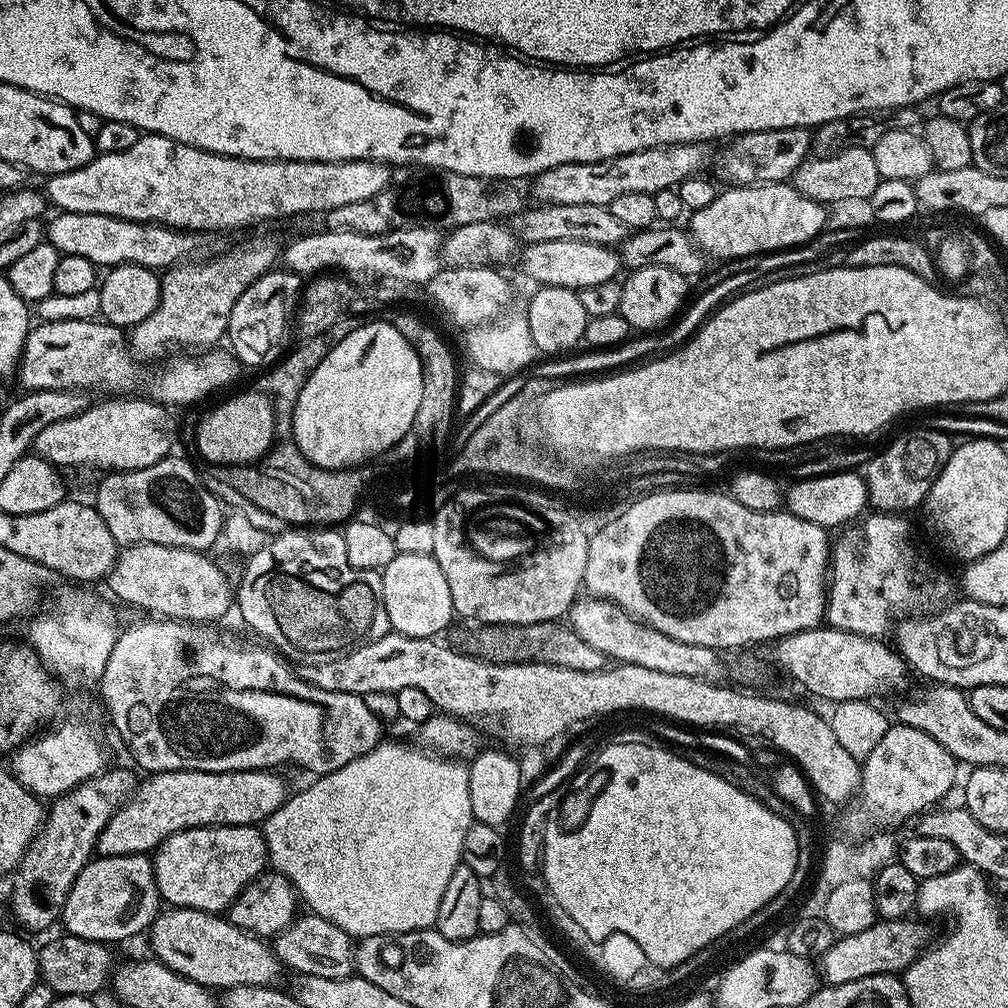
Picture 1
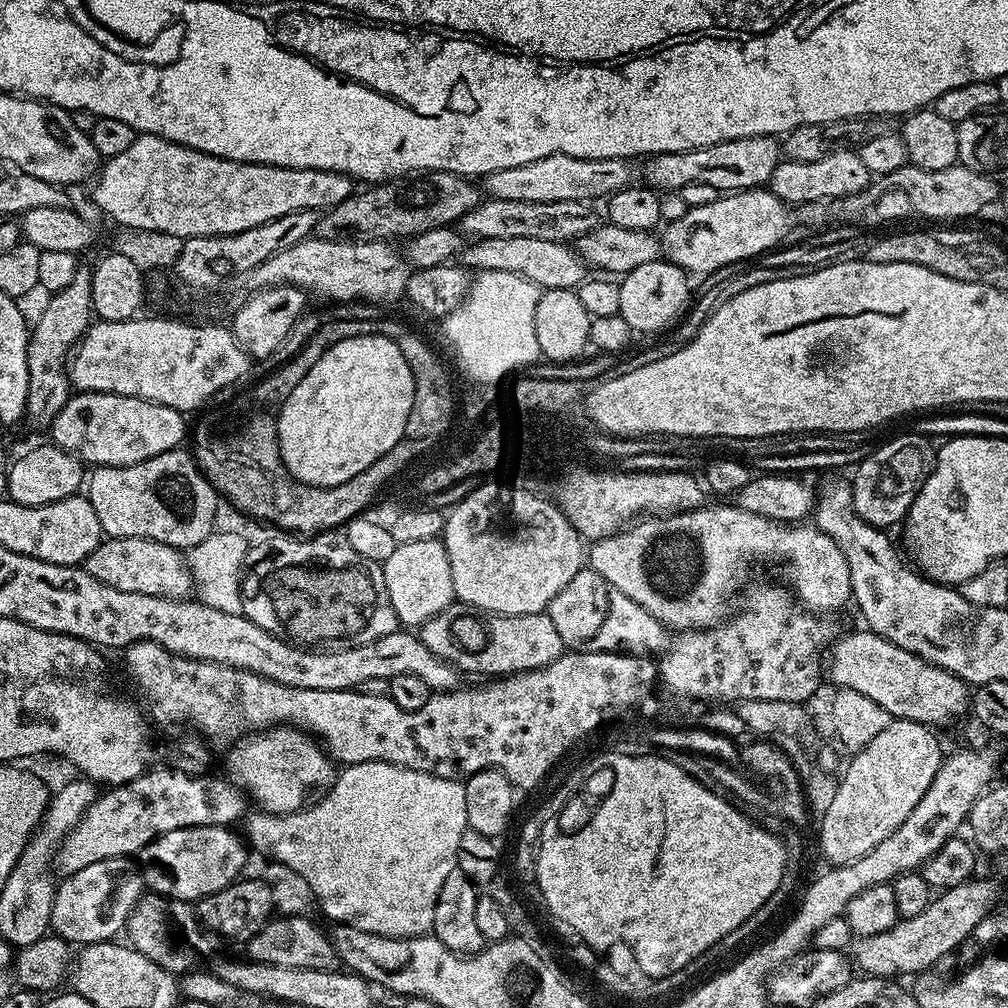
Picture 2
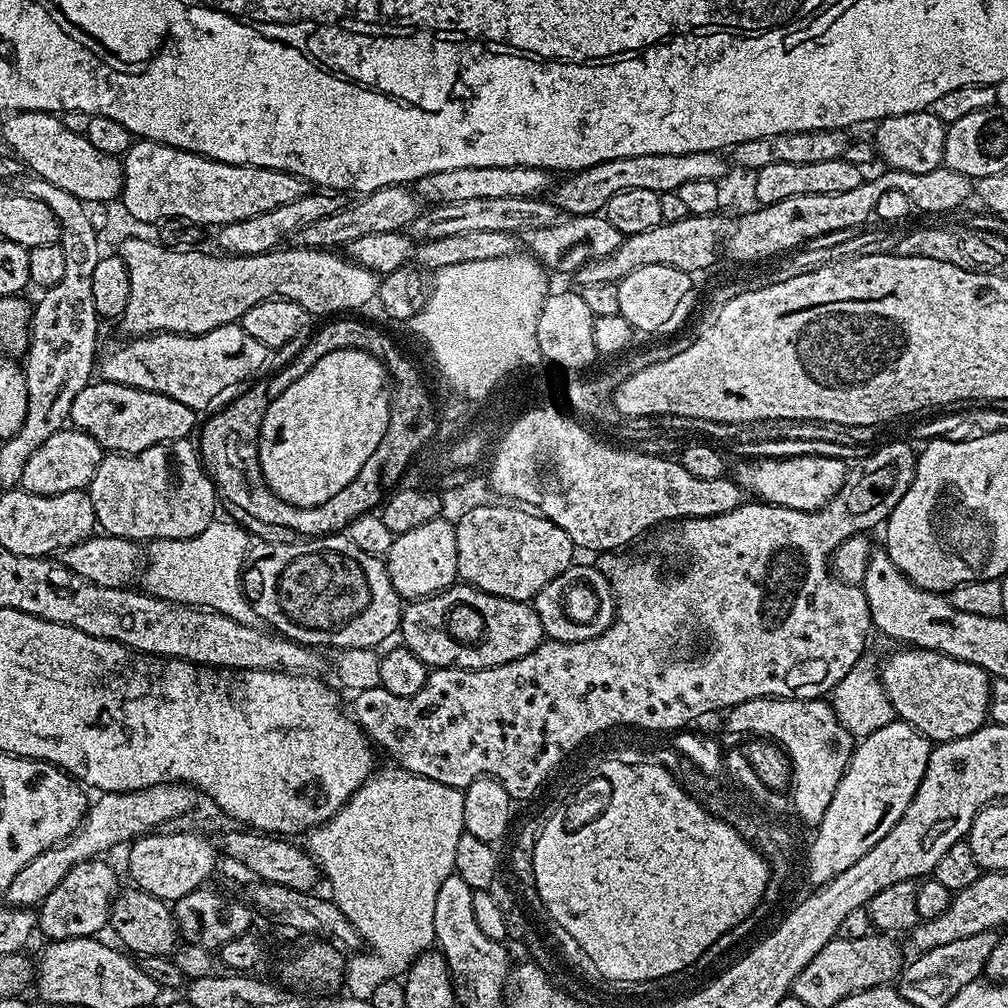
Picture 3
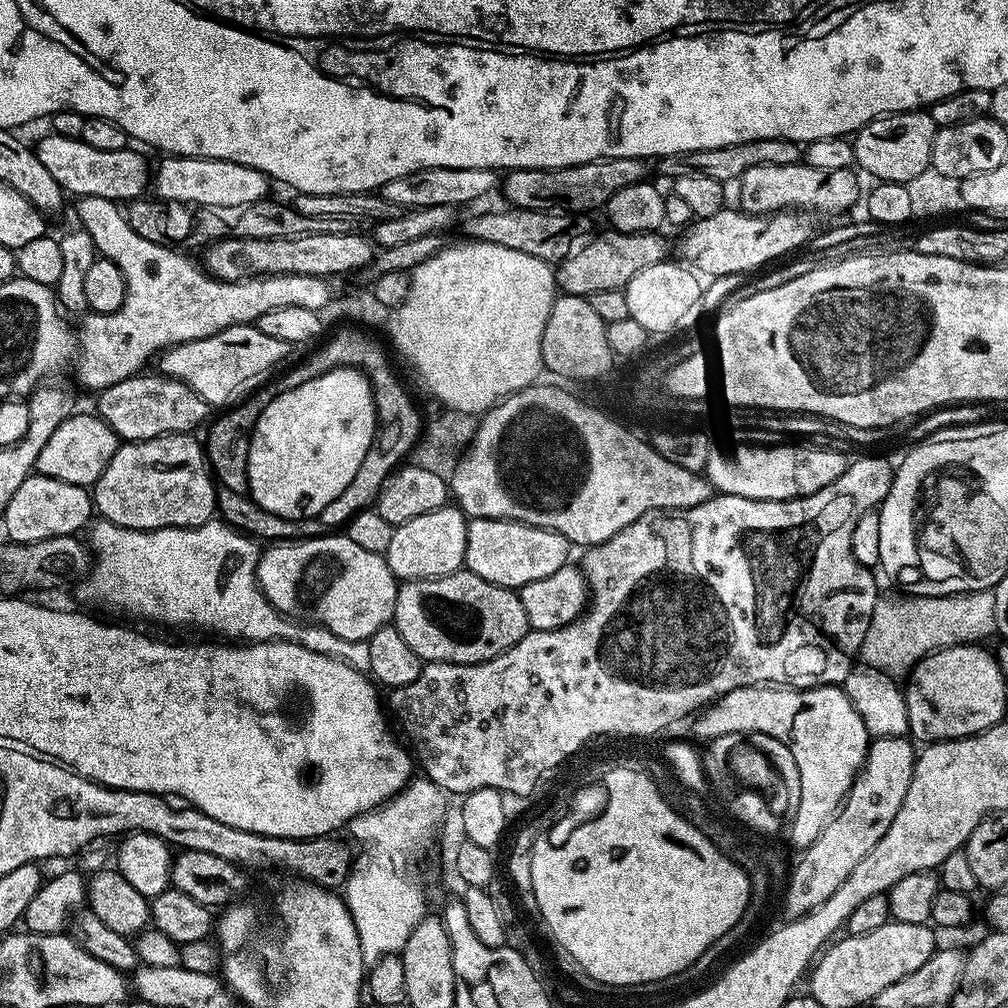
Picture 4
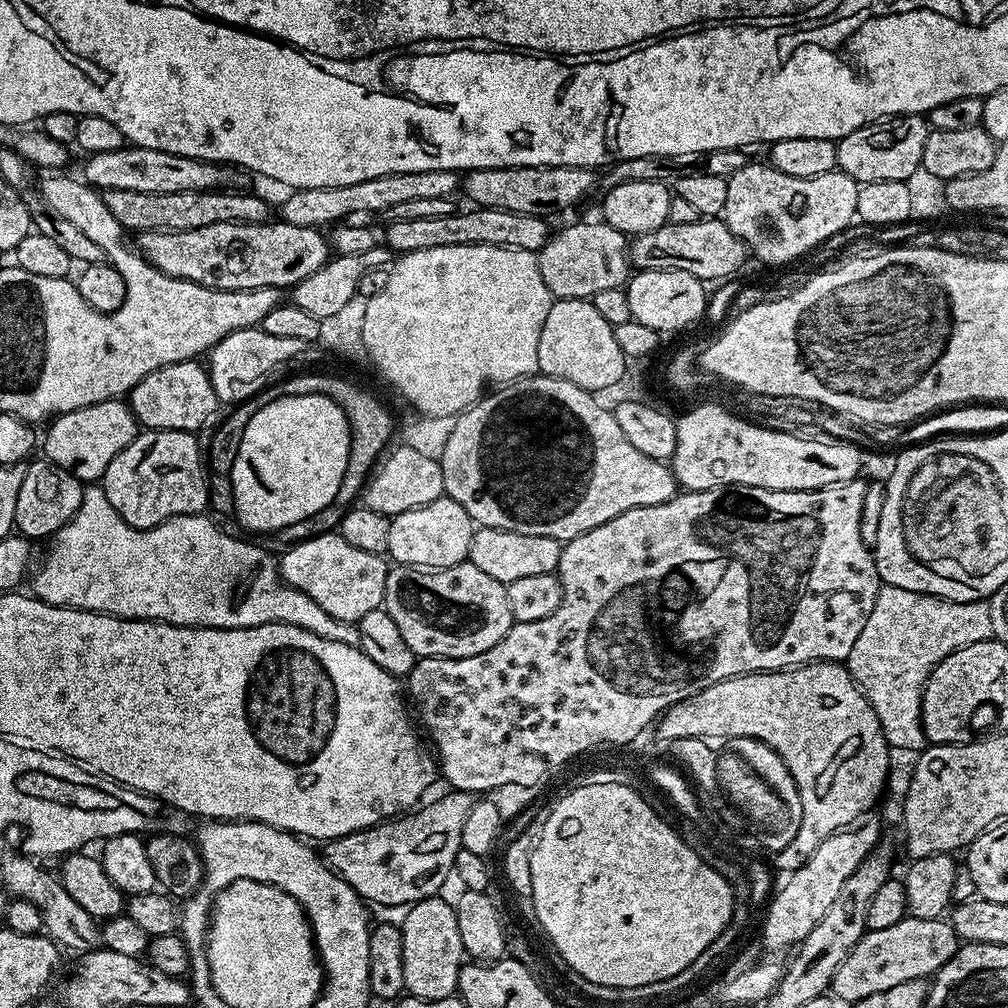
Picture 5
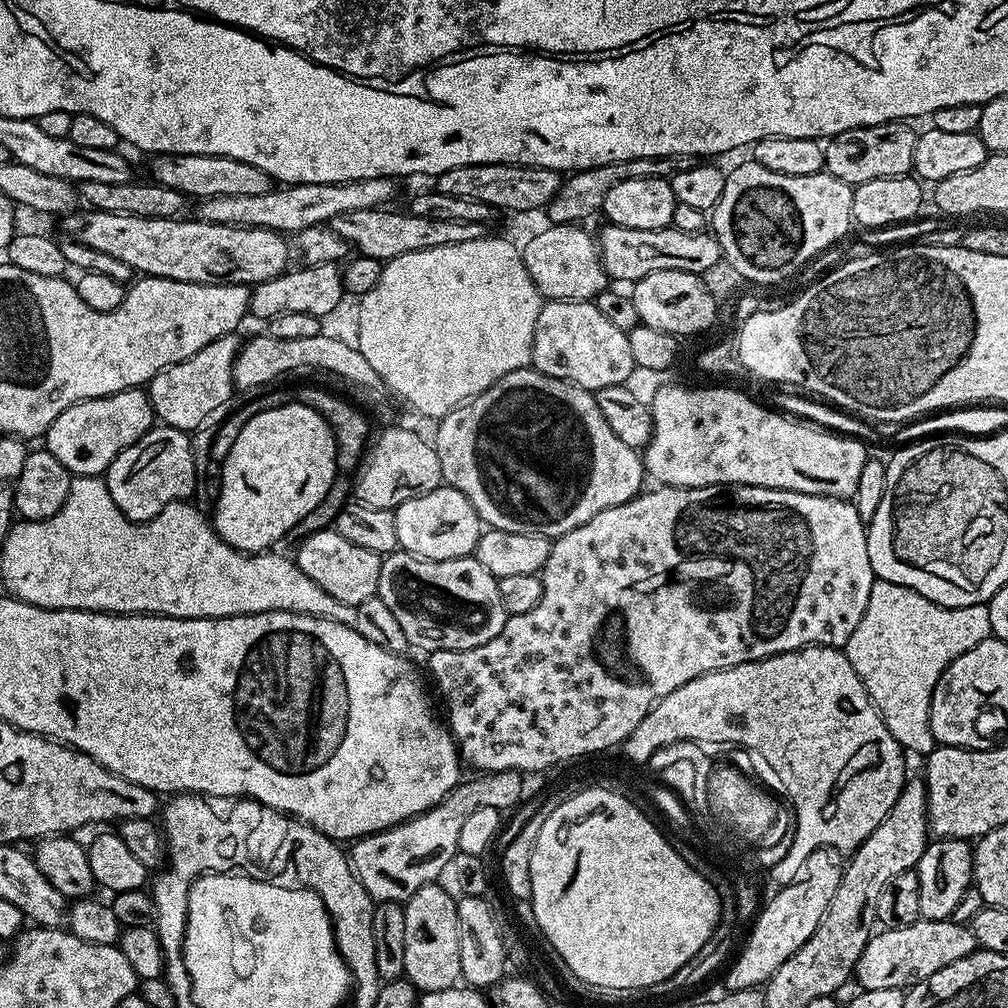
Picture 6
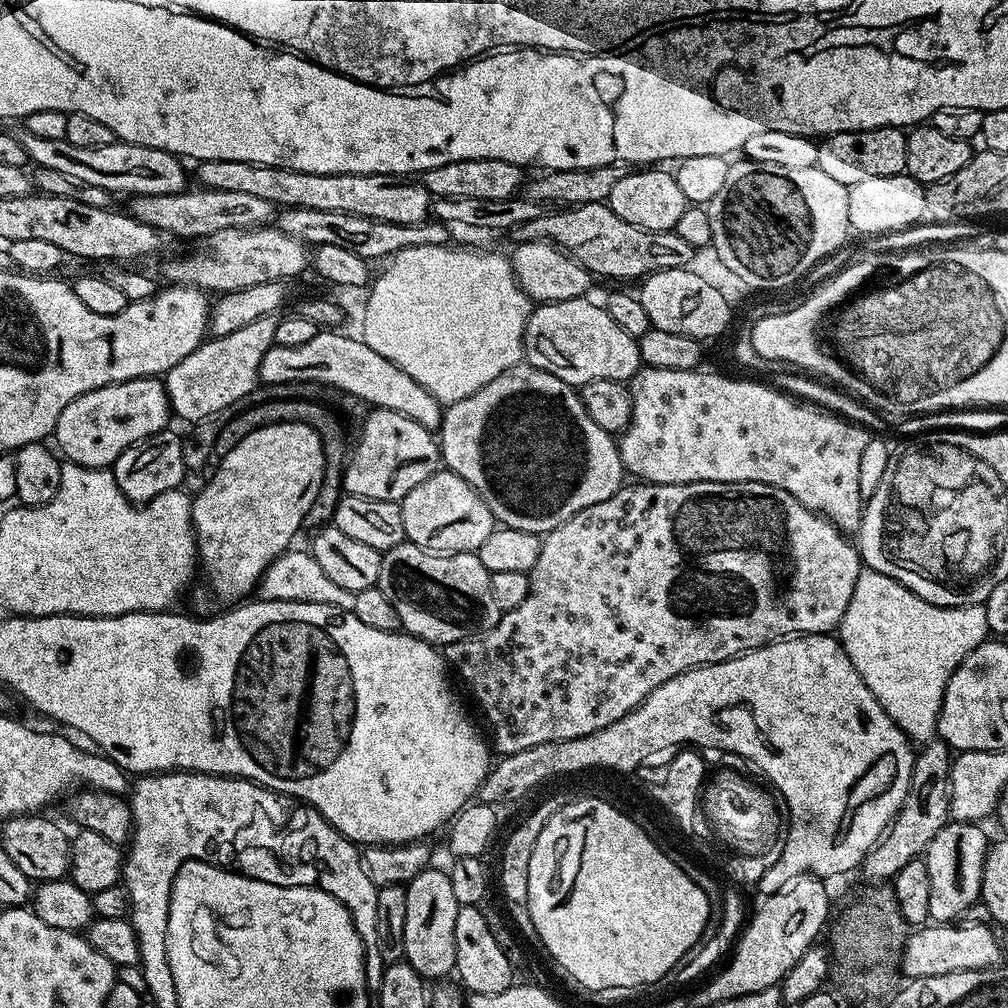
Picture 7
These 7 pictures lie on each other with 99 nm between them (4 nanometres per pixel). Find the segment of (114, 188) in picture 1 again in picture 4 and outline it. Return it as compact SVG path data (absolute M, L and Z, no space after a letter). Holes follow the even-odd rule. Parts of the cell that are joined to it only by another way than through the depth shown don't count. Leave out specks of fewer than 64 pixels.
M165 155L164 161L154 168L154 192L162 200L172 200L175 204L190 204L196 208L229 208L230 206L246 206L269 195L269 177L263 172L254 170L250 166L242 166L238 162L229 160L202 160L198 156L170 156Z

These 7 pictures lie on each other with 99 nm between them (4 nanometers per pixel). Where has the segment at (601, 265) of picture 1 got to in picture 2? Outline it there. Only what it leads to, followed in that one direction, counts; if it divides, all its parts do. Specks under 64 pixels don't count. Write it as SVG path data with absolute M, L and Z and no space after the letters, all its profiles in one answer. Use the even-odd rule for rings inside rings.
M486 238L473 239L460 249L459 263L473 273L509 271L537 285L541 290L550 288L575 289L586 278L586 265L575 247L564 242L545 242L542 238Z

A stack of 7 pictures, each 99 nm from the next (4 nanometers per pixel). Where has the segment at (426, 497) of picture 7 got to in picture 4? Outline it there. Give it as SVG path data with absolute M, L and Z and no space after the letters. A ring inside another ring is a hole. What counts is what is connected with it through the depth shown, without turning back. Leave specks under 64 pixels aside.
M445 506L430 510L430 514L418 514L410 522L394 527L394 538L390 538L390 550L386 559L392 575L401 581L428 580L431 576L445 576L461 571L465 567L466 530L469 517L456 506Z

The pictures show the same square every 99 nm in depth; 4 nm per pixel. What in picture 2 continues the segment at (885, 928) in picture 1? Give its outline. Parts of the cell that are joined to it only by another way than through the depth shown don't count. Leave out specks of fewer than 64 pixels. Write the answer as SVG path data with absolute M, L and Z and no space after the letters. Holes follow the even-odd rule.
M968 879L962 882L961 885L933 895L928 901L926 910L922 910L922 914L918 914L915 918L899 919L894 926L890 926L890 930L886 930L882 934L859 937L854 944L854 953L856 952L856 960L854 956L855 967L859 971L861 968L861 973L864 976L878 976L881 978L916 976L919 972L924 972L927 968L934 967L943 956L950 955L963 940L967 941L971 937L974 926L978 926L978 922L982 922L982 918L989 916L993 908L1001 903L1002 897L1000 897L999 886L992 880L978 879Z

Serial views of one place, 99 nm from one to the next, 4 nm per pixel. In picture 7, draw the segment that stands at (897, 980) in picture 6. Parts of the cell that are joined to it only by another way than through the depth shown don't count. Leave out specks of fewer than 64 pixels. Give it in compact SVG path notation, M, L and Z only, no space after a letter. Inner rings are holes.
M936 922L913 931L904 947L903 975L906 974L905 977L908 978L926 978L997 967L1002 960L1000 944L990 928L987 923L979 922Z

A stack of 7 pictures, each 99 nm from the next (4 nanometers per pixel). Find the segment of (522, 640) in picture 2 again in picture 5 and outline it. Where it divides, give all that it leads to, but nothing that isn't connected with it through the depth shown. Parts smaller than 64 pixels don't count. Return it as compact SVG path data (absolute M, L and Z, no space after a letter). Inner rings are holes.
M471 562L431 570L410 564L393 563L386 574L382 607L390 614L390 618L394 618L394 622L398 622L400 628L408 630L404 633L406 646L410 646L410 650L418 658L422 656L470 658L474 654L482 654L490 650L490 646L498 646L498 642L506 638L514 623L504 585L490 578L490 574L478 570L478 566L474 566Z

